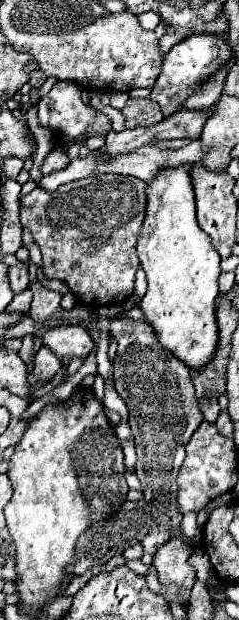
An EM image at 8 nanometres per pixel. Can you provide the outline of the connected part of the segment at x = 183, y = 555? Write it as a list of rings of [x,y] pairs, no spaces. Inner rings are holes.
[[[173,538],[171,542],[163,544],[153,558],[153,566],[157,568],[159,582],[161,584],[175,582],[181,588],[181,596],[179,596],[181,604],[189,600],[189,592],[195,580],[195,568],[187,564],[189,554],[191,554],[189,546],[183,540]]]

